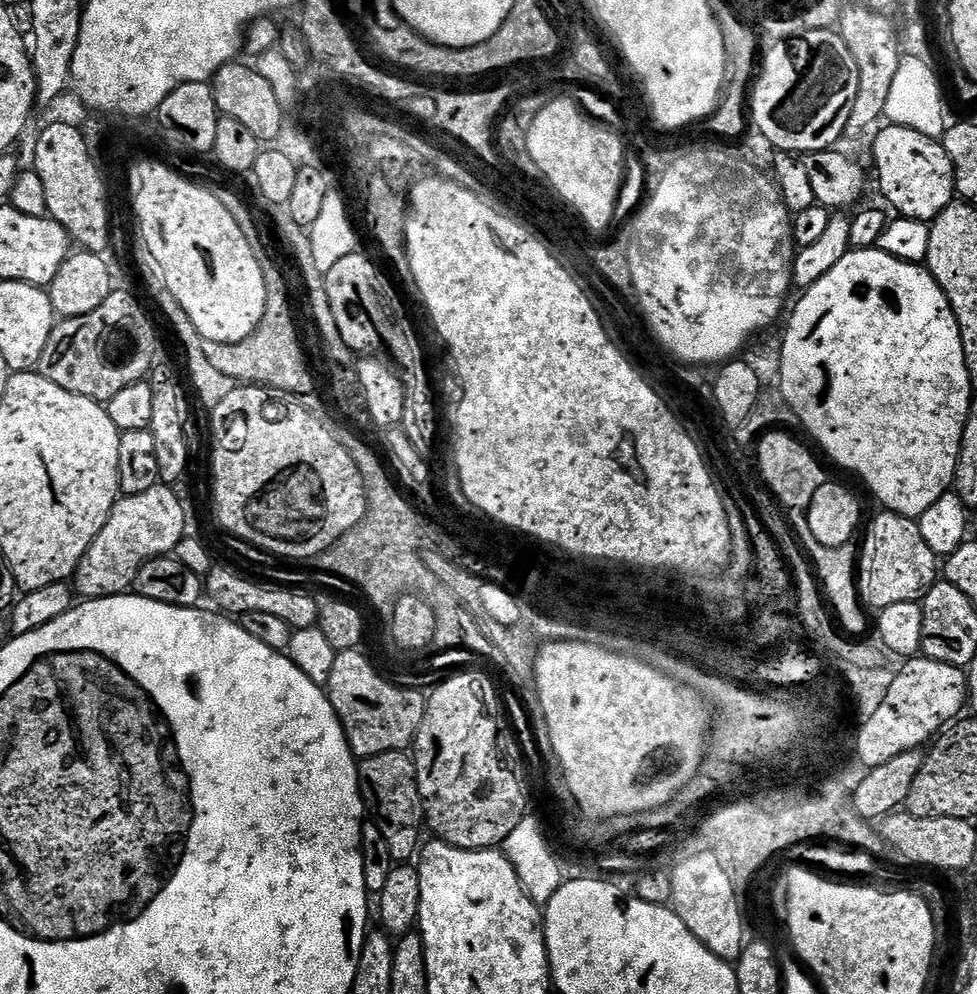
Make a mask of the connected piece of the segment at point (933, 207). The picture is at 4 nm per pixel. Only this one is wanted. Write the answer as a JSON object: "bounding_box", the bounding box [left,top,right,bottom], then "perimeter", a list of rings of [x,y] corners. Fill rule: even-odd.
{"bounding_box":[872,124,958,220],"perimeter":[[[897,124],[881,127],[876,134],[872,160],[876,163],[880,192],[888,199],[887,207],[905,220],[936,220],[938,214],[951,206],[958,196],[954,162],[950,162],[950,154],[943,143],[931,140],[926,134],[918,134],[918,130]]]}

